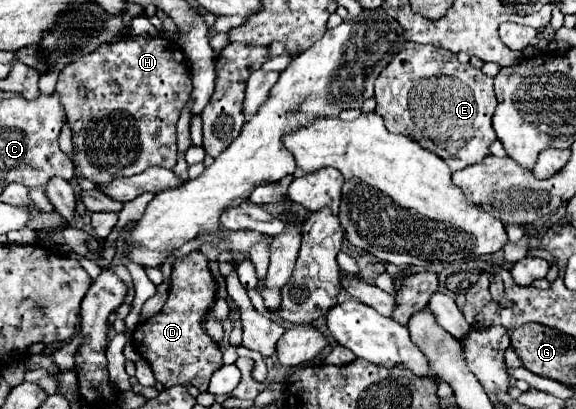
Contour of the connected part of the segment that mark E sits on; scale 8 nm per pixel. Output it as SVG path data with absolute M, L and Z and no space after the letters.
M405 42L393 62L375 80L375 112L393 134L407 134L423 148L435 152L457 172L489 156L489 146L497 140L491 116L497 100L493 78L471 64L461 64L455 54L431 44Z

